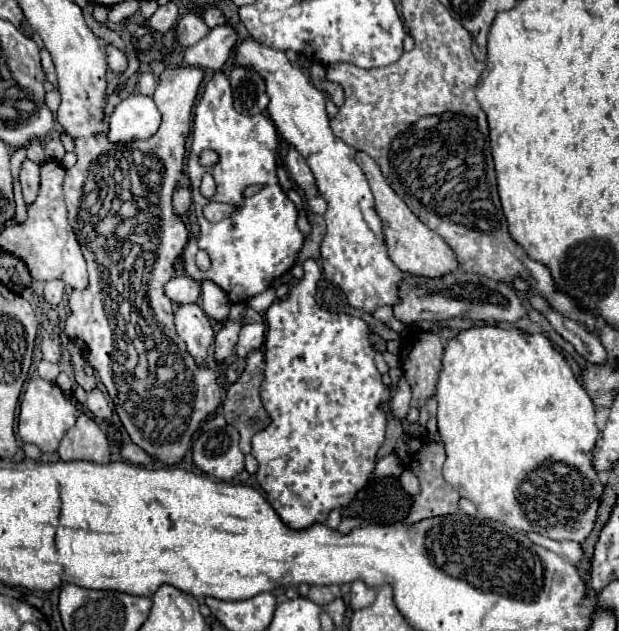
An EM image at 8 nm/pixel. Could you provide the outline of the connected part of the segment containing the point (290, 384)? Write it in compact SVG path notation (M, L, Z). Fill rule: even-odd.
M306 259L302 263L302 267L304 267L304 277L298 281L298 285L294 285L292 291L284 299L274 301L272 307L266 311L268 333L266 333L266 351L264 351L264 357L266 357L266 373L264 373L264 381L262 381L262 403L264 403L264 409L268 411L272 423L262 433L256 433L252 437L252 455L258 461L258 473L256 473L258 483L266 491L268 501L272 503L272 507L276 509L276 513L292 529L306 529L312 523L324 523L328 519L328 513L334 507L348 505L354 499L354 495L368 483L368 479L372 475L372 469L374 469L374 463L376 463L374 461L376 459L376 453L378 453L380 445L384 443L386 413L382 409L382 403L384 401L386 403L390 401L390 391L384 387L382 375L378 373L378 369L374 365L374 349L370 345L368 325L362 319L358 319L358 317L342 315L342 313L330 313L330 311L320 309L320 305L314 299L314 295L316 295L316 283L320 279L320 267L318 267L318 263L314 259Z

